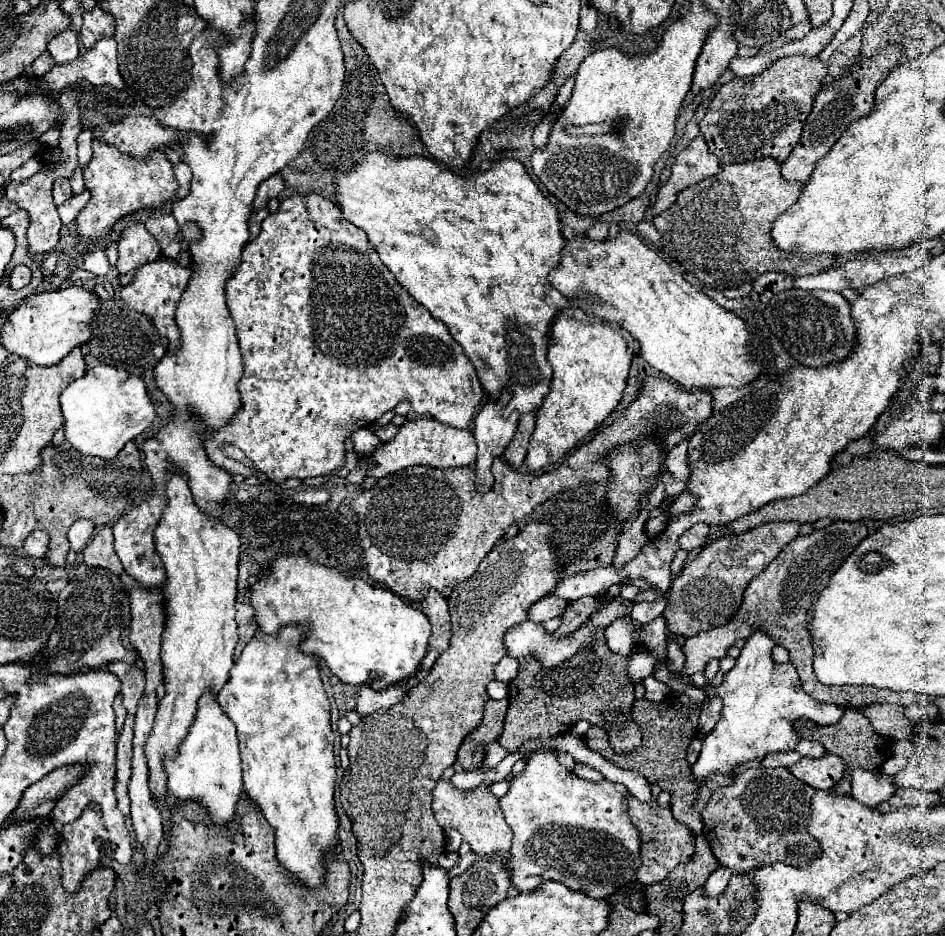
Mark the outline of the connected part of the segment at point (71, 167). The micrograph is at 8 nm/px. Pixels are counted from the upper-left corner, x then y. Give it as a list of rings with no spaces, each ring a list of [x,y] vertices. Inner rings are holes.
[[[72,84],[72,86],[66,86],[64,90],[62,90],[62,94],[60,94],[60,102],[62,102],[62,106],[64,106],[64,110],[66,110],[66,122],[64,122],[64,128],[62,128],[62,132],[60,132],[60,148],[62,148],[62,160],[60,162],[56,162],[56,164],[46,164],[46,166],[42,166],[42,170],[38,172],[38,174],[34,174],[34,176],[30,176],[28,180],[24,180],[24,182],[10,182],[8,186],[6,186],[6,192],[4,192],[4,196],[8,198],[8,200],[12,200],[12,202],[16,202],[22,210],[26,210],[28,214],[30,214],[30,228],[28,228],[28,252],[30,252],[30,256],[38,256],[38,254],[46,254],[46,252],[52,252],[54,250],[54,246],[58,244],[58,232],[60,232],[60,216],[58,216],[58,208],[56,208],[56,204],[52,202],[52,184],[54,184],[54,180],[56,178],[72,178],[72,174],[74,174],[74,170],[76,170],[76,138],[78,138],[78,134],[80,134],[80,130],[82,130],[82,126],[80,126],[80,114],[78,114],[78,96],[80,94],[76,94],[74,90],[76,90],[78,86],[76,84]]]

